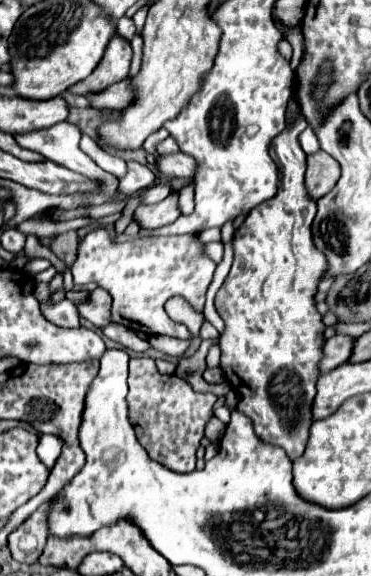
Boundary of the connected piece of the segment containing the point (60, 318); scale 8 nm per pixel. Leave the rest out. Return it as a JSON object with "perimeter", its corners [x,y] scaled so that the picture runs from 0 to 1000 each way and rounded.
{"perimeter":[[[105,490],[94,500],[94,517],[105,521],[105,535],[116,552],[127,552],[137,563],[164,569],[202,569],[213,566],[213,542],[191,521],[164,521],[154,528],[132,524],[132,493]]]}

